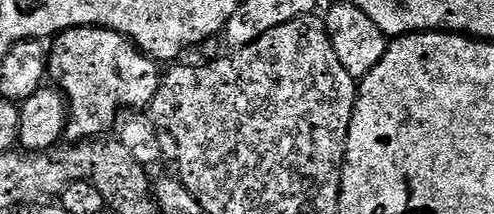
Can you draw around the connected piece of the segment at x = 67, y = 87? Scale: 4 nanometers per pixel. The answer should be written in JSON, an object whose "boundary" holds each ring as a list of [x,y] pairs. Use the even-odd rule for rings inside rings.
{"boundary":[[[93,27],[66,29],[52,38],[53,50],[49,49],[47,53],[48,80],[58,85],[56,88],[67,106],[67,124],[63,133],[73,143],[100,138],[100,133],[107,132],[122,112],[122,107],[117,104],[117,73],[113,73],[109,61],[101,61],[102,51],[97,53],[97,49],[89,49],[89,37],[93,37]]]}

